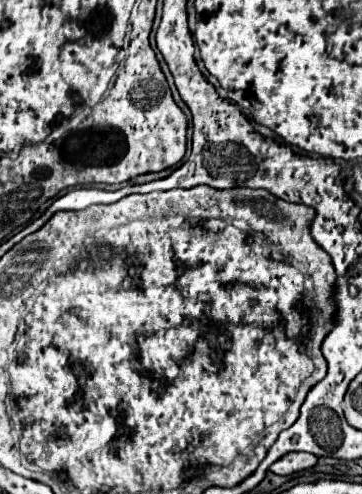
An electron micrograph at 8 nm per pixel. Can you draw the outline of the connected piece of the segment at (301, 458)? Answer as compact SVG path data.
M289 452L285 454L281 460L277 460L271 466L271 472L281 474L281 476L289 476L293 472L301 472L301 470L309 470L317 464L317 456L313 454L305 454L305 452Z

